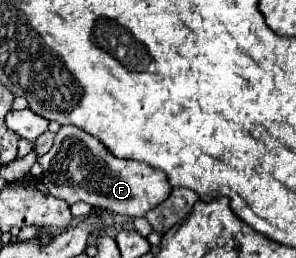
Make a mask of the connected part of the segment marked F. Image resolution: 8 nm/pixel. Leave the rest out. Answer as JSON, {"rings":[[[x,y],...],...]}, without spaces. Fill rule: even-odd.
{"rings":[[[61,126],[51,150],[43,154],[39,162],[43,166],[43,184],[49,194],[65,200],[67,204],[83,200],[99,210],[137,218],[161,204],[171,192],[167,176],[161,170],[143,162],[115,158],[95,136],[79,130],[77,126]],[[93,182],[101,184],[101,190],[93,188]]]}

